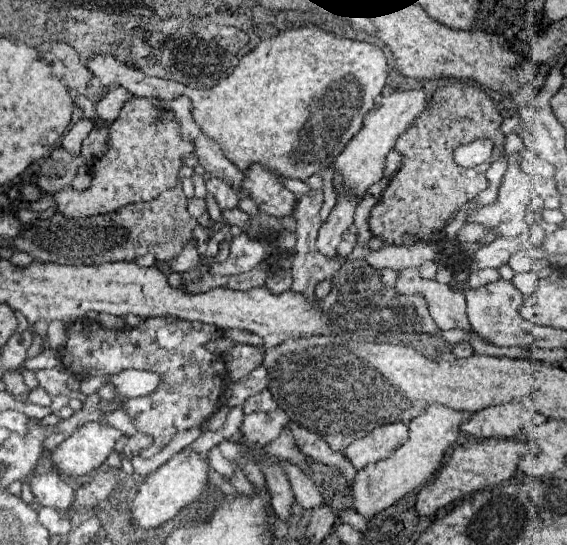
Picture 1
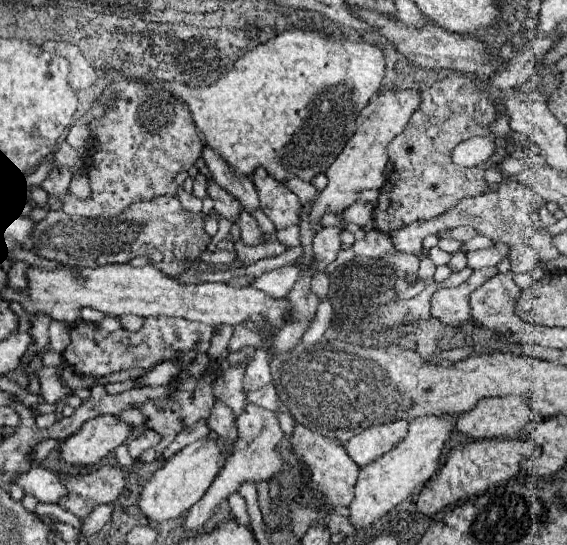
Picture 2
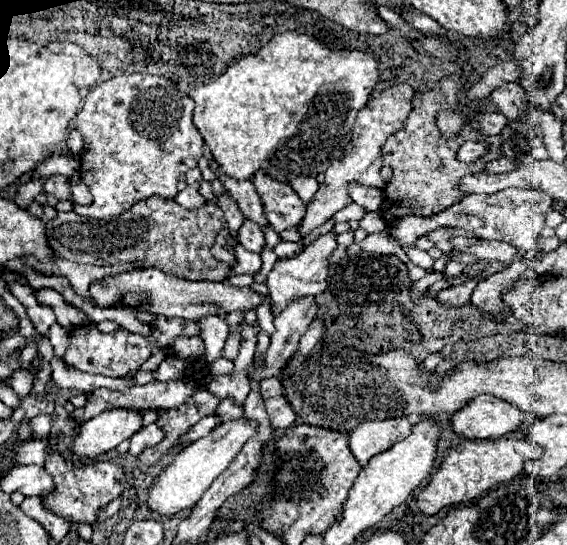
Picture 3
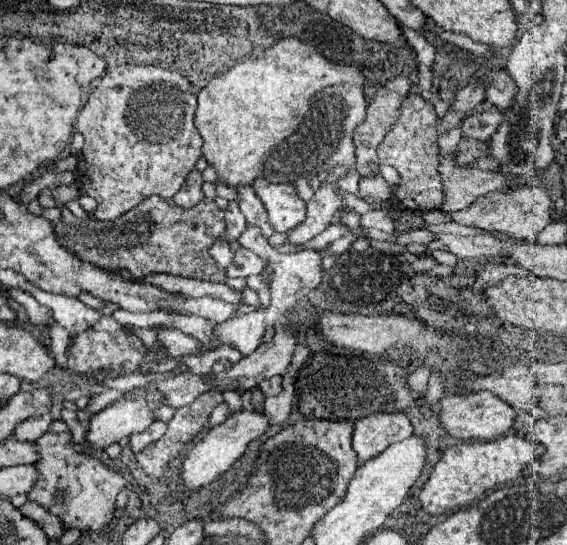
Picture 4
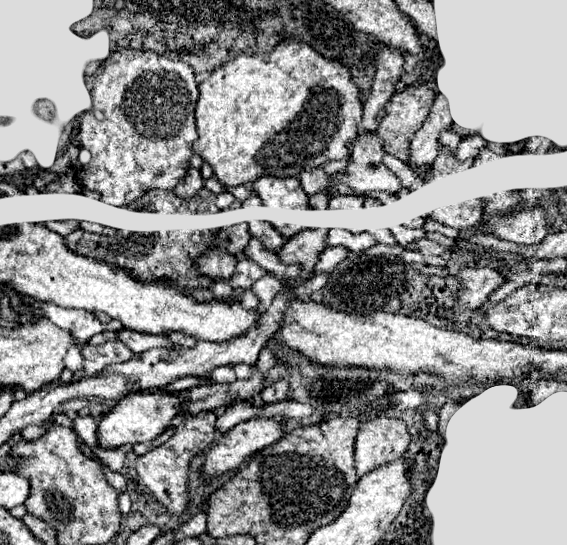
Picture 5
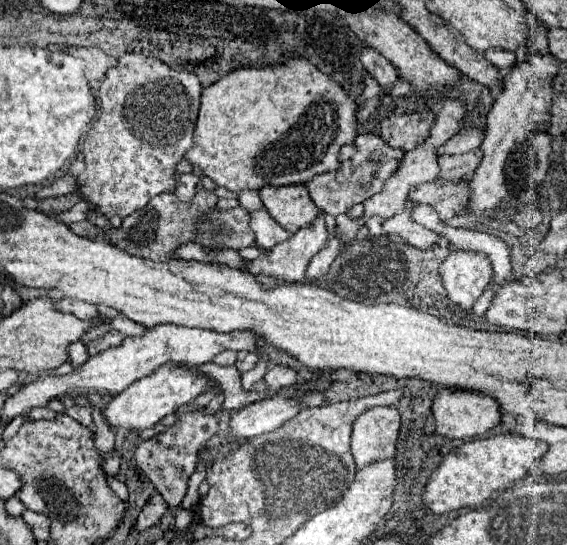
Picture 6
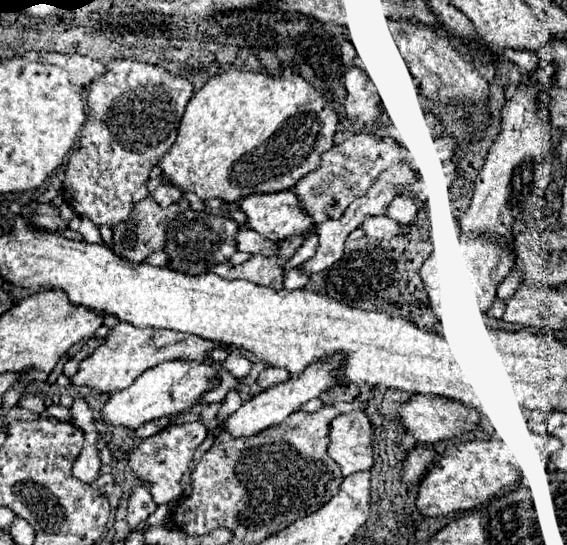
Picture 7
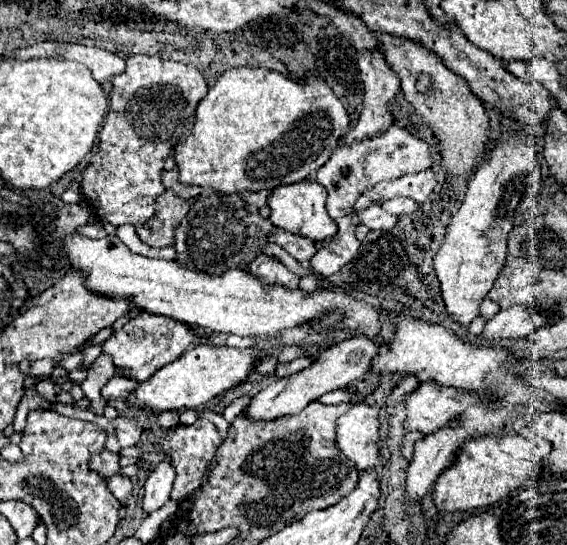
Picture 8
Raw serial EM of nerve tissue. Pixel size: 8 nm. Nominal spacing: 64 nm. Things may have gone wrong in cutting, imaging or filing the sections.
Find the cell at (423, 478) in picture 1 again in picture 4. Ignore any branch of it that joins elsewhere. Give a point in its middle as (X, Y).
(378, 487)

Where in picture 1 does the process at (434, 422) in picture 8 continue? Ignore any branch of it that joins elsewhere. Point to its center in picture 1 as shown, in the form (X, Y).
(502, 421)

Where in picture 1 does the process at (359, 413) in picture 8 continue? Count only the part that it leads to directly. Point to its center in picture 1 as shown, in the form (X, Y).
(376, 446)

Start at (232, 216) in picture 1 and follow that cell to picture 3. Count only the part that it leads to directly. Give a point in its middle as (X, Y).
(252, 237)

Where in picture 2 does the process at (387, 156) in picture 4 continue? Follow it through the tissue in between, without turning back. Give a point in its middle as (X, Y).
(425, 182)

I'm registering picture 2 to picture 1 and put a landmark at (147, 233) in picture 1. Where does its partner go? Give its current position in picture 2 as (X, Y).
(147, 233)

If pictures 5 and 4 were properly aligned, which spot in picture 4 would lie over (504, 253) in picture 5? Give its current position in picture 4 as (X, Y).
(503, 241)

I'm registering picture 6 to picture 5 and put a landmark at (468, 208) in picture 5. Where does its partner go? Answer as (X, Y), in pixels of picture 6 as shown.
(467, 195)

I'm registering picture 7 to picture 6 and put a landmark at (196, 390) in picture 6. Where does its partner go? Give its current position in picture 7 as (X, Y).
(184, 395)

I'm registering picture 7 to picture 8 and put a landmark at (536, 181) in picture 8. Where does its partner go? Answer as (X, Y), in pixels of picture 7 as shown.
(543, 179)

